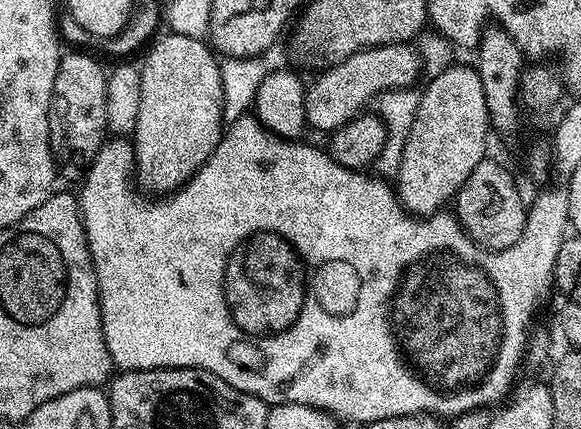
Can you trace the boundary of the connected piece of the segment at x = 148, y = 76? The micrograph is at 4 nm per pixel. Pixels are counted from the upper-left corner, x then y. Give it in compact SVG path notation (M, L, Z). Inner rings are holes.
M169 31L167 35L164 37L161 35L151 41L150 47L143 53L145 54L144 64L139 65L142 78L142 103L138 106L138 126L134 133L134 180L148 194L171 194L176 189L183 188L186 181L212 157L214 150L220 144L220 137L226 131L224 107L222 106L222 76L217 53L201 38L190 38L186 34L178 34L173 31Z

